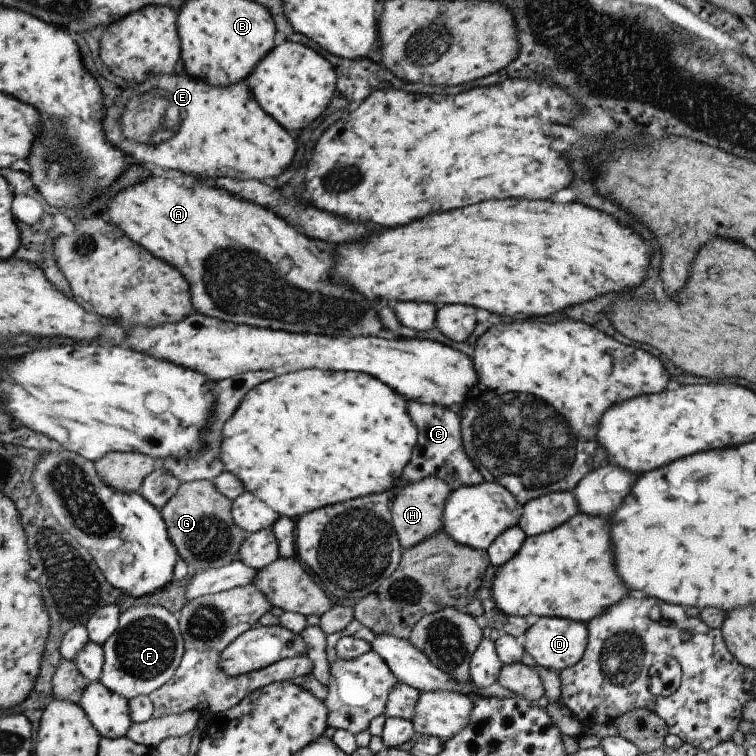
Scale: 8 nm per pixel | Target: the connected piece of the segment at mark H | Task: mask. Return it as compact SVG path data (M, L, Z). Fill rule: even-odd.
M435 476L424 477L422 480L405 484L391 492L389 513L392 528L396 533L398 544L402 550L421 543L426 537L440 531L440 514L445 498L451 488Z

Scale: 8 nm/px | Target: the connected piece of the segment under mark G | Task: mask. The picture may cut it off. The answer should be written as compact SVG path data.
M199 480L180 483L159 510L168 540L178 558L186 564L191 562L196 572L220 568L237 560L237 550L246 534L232 524L230 505L231 501L220 496L210 481Z

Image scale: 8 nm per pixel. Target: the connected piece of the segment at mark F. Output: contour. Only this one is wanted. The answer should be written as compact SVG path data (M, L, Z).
M149 605L127 608L123 614L118 615L117 628L113 634L101 645L104 660L98 682L110 692L127 701L135 696L148 696L171 678L179 665L185 648L177 620L167 610Z

